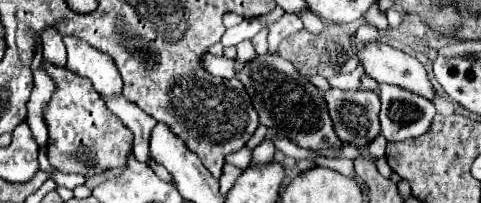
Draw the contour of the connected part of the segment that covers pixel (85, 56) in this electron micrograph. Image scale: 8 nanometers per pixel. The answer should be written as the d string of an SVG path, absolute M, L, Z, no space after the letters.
M64 39L64 43L68 49L66 69L72 69L80 77L88 77L102 97L122 95L120 73L108 55L88 47L88 43L80 43L80 39Z

